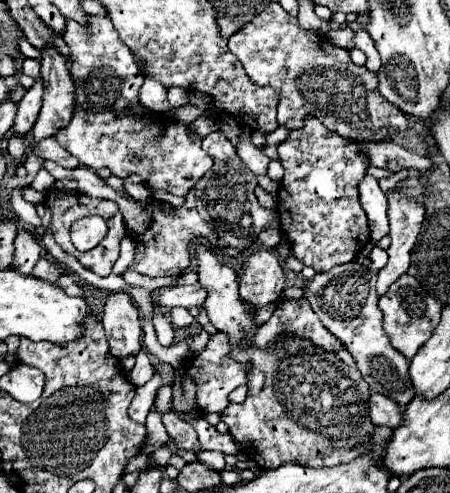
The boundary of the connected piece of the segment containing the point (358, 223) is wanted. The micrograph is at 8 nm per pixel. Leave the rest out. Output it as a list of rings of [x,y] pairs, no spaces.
[[[313,119],[309,137],[285,139],[279,143],[277,153],[285,169],[279,185],[277,211],[281,231],[289,239],[295,257],[317,273],[353,261],[363,243],[369,241],[367,215],[357,195],[357,183],[363,179],[369,163],[361,155],[359,143],[329,133],[323,123]]]

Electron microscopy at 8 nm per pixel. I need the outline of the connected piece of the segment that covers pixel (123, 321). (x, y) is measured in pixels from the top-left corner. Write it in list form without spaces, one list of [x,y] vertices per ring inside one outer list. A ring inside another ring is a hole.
[[[111,291],[103,309],[103,327],[111,353],[121,359],[141,349],[141,317],[127,291]]]

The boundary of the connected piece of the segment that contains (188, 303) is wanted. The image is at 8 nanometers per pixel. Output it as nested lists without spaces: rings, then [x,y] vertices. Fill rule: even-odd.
[[[197,283],[191,287],[161,287],[149,293],[153,303],[159,303],[163,307],[199,307],[203,305],[207,291]]]

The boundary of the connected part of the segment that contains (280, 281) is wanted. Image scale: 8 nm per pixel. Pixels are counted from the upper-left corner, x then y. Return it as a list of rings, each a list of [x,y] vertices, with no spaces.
[[[257,251],[243,259],[237,269],[239,275],[239,297],[249,299],[255,307],[281,301],[285,289],[285,273],[275,253]]]

